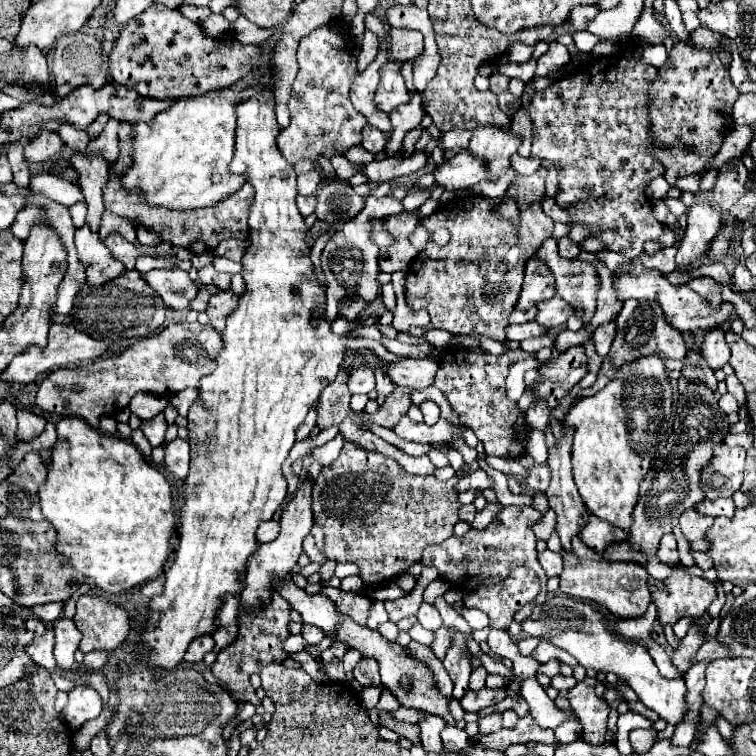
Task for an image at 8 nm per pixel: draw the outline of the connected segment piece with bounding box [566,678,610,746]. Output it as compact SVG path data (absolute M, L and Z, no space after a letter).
M584 678L568 690L566 698L572 698L572 710L584 726L584 740L598 746L604 742L610 706L594 694L594 684L596 678Z

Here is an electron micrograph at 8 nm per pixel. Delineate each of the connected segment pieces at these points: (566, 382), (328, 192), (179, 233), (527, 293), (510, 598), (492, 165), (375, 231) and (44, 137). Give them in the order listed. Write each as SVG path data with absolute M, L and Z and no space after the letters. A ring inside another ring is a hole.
M582 344L568 348L566 352L558 354L556 362L550 362L540 368L542 380L534 386L534 398L546 398L548 406L554 408L568 390L580 382L586 374L586 354Z
M338 180L322 184L316 198L316 216L328 224L336 220L352 220L364 206L364 200L352 190L352 186Z
M120 122L120 130L118 130L118 158L110 164L108 168L108 184L102 188L102 196L104 196L104 206L108 210L112 210L114 214L124 216L126 220L130 220L132 224L142 224L148 230L154 230L162 236L164 242L170 242L174 246L180 248L190 248L192 242L202 240L206 246L216 248L222 240L226 238L238 238L238 240L246 240L248 238L248 208L246 206L252 196L248 198L246 194L236 194L234 198L230 198L230 214L206 214L204 208L192 208L192 210L168 210L162 206L152 206L144 200L142 192L138 188L124 188L122 186L122 176L128 172L128 168L132 166L132 122Z
M532 258L528 262L528 272L524 278L524 288L520 294L520 304L516 304L516 312L512 312L512 324L522 324L534 320L536 304L548 300L556 294L552 272L540 258Z
M520 566L514 568L508 580L494 586L480 586L464 590L464 604L488 614L490 628L508 630L514 614L530 604L540 592L540 578L534 570Z
M478 126L474 128L470 148L482 156L488 164L492 176L502 176L510 170L510 156L518 152L520 136L516 136L510 128L492 128Z
M372 218L372 242L379 248L386 248L395 244L395 240L391 237L390 232L384 226L384 218Z
M42 132L26 144L24 156L28 162L46 162L52 160L58 152L64 150L64 142L56 132Z

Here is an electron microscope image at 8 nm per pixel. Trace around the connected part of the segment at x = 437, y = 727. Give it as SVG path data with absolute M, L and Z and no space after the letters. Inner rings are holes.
M428 714L424 722L420 722L420 738L422 738L422 746L426 752L434 752L440 754L442 752L442 740L440 740L440 732L446 726L444 720L440 720L440 716L432 716Z

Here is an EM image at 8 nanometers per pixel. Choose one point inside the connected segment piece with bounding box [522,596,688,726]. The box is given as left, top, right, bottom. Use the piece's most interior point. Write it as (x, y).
(576, 627)

